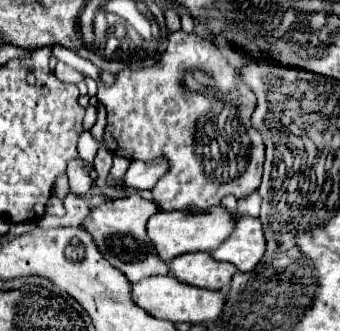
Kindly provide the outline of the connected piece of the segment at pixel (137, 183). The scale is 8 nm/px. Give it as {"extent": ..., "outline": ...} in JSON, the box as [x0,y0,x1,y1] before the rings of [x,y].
{"extent":[123,158,169,190],"outline":[[[157,158],[153,162],[133,162],[125,174],[123,184],[135,190],[151,190],[161,176],[169,172],[169,162],[165,158]]]}

